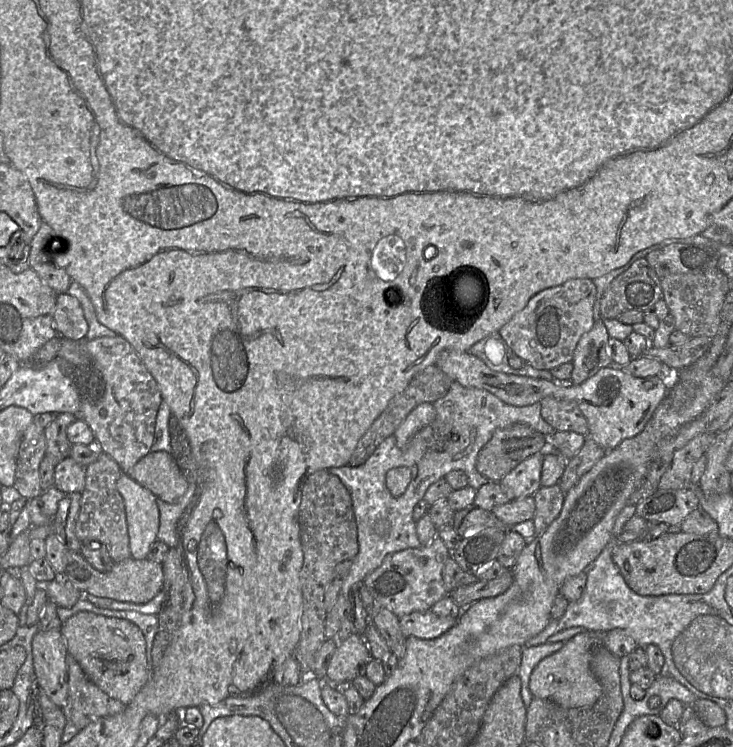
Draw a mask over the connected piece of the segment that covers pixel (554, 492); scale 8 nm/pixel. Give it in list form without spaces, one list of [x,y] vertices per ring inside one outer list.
[[[559,484],[541,487],[534,495],[535,514],[532,519],[536,535],[542,534],[561,512],[564,497]]]

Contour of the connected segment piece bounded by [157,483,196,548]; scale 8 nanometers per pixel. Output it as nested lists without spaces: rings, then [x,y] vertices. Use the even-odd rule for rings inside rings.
[[[190,483],[184,495],[176,503],[168,503],[157,498],[159,508],[157,539],[164,542],[169,548],[179,545],[179,521],[195,495],[195,491],[195,483]]]

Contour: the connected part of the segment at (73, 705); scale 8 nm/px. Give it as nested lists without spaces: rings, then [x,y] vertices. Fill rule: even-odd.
[[[69,653],[67,663],[69,693],[66,705],[61,708],[67,722],[81,731],[99,718],[114,716],[125,710],[126,705],[96,686]]]

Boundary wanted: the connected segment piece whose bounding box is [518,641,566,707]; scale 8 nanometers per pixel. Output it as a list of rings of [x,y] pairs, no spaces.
[[[566,642],[544,643],[537,646],[526,645],[523,648],[521,665],[518,676],[521,679],[521,696],[528,707],[533,699],[529,689],[530,676],[535,667],[545,658],[560,651]]]

